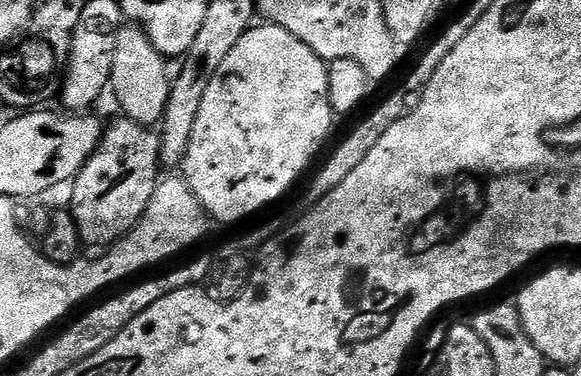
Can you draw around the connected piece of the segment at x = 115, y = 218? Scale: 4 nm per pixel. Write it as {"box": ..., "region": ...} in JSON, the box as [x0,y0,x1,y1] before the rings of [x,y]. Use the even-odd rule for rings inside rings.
{"box":[70,117,161,249],"region":[[[117,117],[105,126],[104,136],[81,171],[70,183],[70,214],[85,244],[107,249],[119,243],[146,213],[161,178],[160,137],[151,127]]]}

